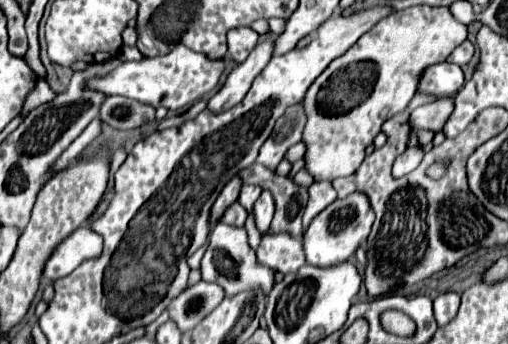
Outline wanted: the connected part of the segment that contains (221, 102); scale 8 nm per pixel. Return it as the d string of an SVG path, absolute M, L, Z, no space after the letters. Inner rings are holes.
M269 35L269 39L257 43L255 49L249 53L249 57L227 75L223 87L209 99L209 109L213 113L221 113L237 105L247 95L253 79L265 69L265 65L273 55L273 41L275 35Z

